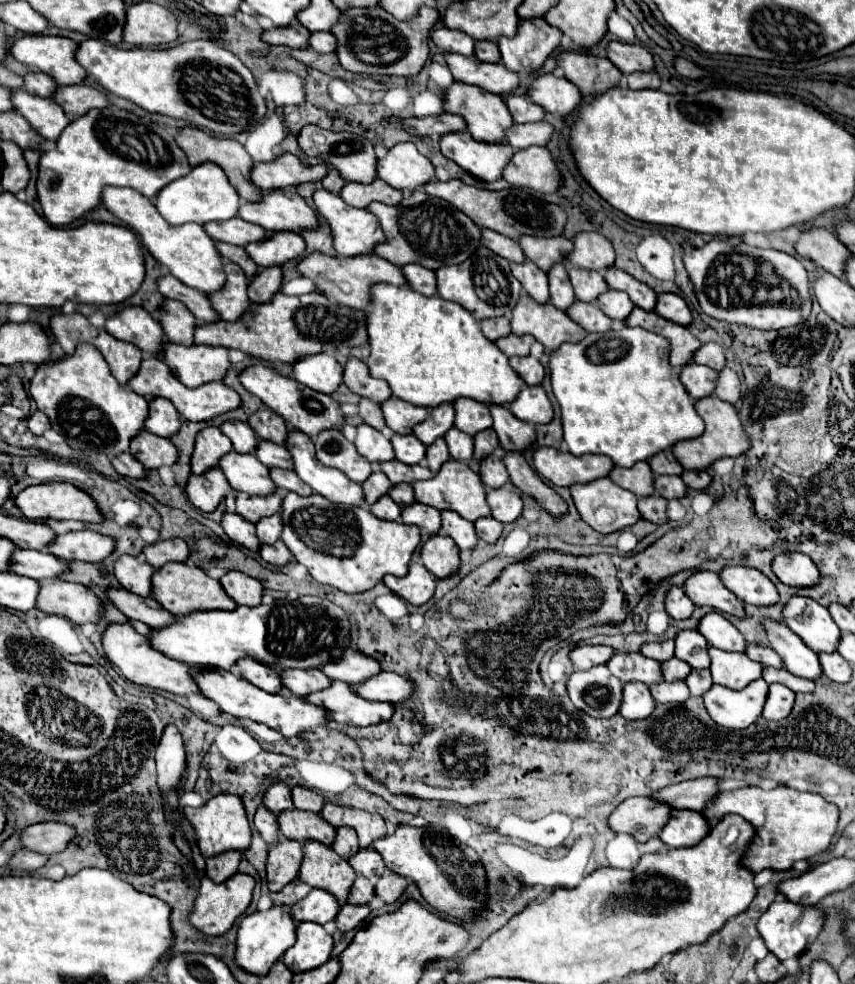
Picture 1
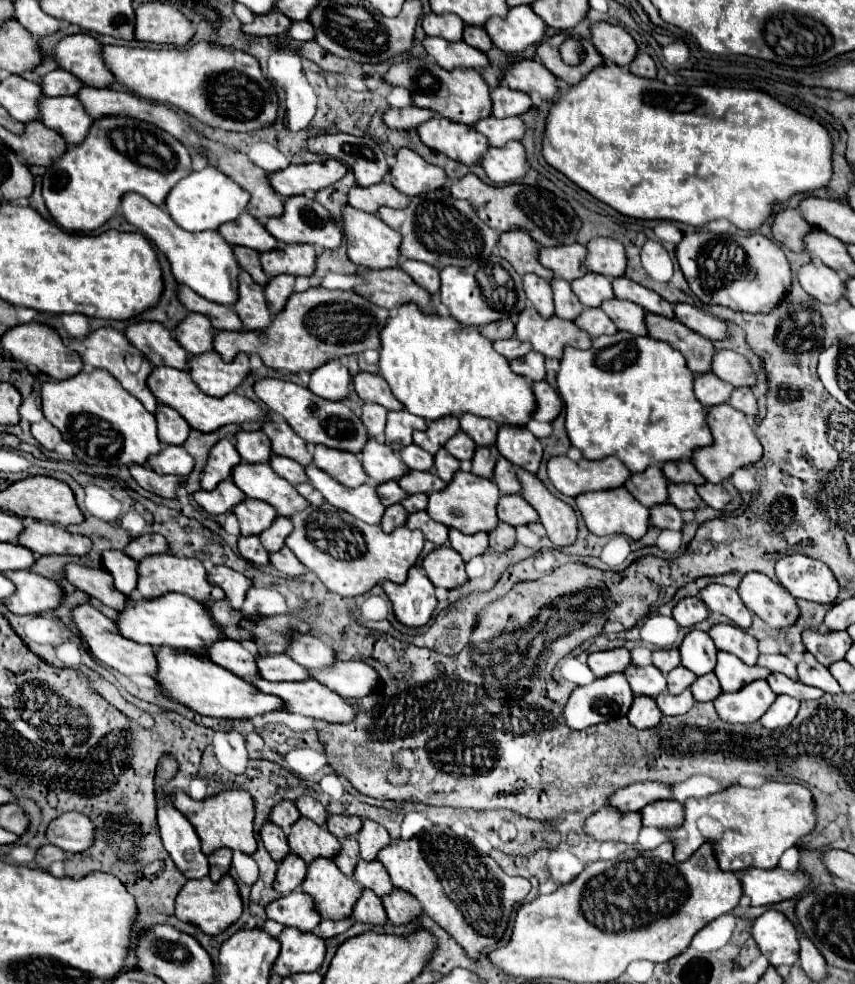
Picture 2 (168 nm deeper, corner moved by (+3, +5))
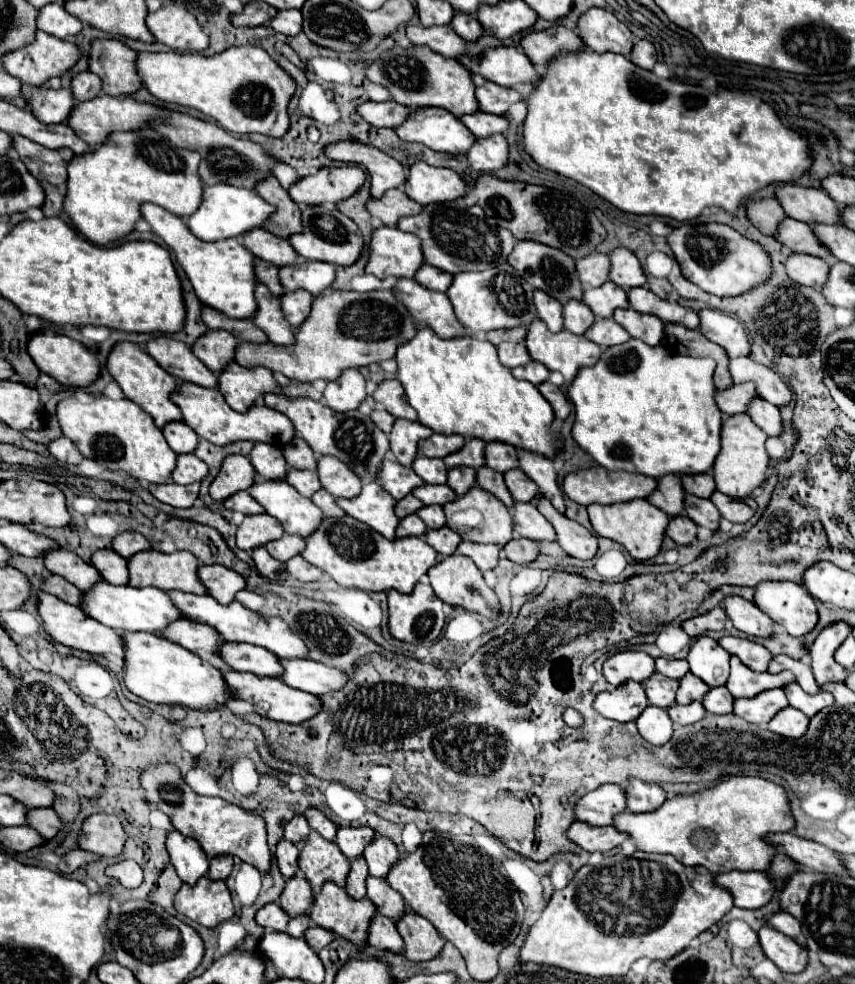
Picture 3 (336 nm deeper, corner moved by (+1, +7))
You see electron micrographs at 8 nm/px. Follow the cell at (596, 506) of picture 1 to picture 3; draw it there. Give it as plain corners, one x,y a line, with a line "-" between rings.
632,500
626,504
612,504
612,506
590,504
588,514
590,514
594,532
598,536
610,538
610,540
618,542
620,546
624,546
628,550
628,554
632,556
632,560
636,560
636,562
652,560
660,552
664,536
666,536
666,526
670,522
670,516
666,516
666,512
652,506
648,500

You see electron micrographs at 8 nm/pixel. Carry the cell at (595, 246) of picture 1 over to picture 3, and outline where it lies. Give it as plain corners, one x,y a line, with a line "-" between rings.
616,248
614,252
610,252
610,260
612,260
610,280
614,284
618,284
620,288
626,288
626,290
646,286
646,274
644,274
638,258
630,250

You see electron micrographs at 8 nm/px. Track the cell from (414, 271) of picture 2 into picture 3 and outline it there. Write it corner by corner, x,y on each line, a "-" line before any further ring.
424,264
418,274
416,274
416,282
430,288
430,290
438,290
438,292
446,292
452,284
452,274
448,272
440,272
438,268
430,266
430,264

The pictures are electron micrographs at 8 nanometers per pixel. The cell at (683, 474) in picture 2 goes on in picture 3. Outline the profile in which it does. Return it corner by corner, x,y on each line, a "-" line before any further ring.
690,474
690,476
682,476
682,484
684,484
684,490
688,494
694,494
698,498
710,498
714,494
714,490
716,490
712,474

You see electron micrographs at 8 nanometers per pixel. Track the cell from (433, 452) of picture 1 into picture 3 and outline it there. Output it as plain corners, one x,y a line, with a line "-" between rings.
454,468
454,470
448,470
448,486
458,496
464,496
474,484
476,484
476,470
472,470
472,468

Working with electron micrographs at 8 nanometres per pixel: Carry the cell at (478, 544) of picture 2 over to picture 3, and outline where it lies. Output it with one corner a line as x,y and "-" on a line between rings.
462,542
456,550
462,556
468,556
474,560
474,564
480,570
492,570
498,566
498,554
500,548
494,544
474,544
474,542

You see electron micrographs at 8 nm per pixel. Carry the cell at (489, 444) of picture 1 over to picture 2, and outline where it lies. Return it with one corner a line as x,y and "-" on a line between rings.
478,446
476,454
472,458
472,472
478,476
490,478
498,456
500,456
500,452
496,446

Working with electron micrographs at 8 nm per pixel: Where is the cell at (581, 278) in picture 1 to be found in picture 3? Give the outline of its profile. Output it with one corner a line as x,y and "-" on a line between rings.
606,282
600,288
586,286
584,288
584,302
600,318
610,318
614,314
614,310
630,306
626,290
618,288
614,282

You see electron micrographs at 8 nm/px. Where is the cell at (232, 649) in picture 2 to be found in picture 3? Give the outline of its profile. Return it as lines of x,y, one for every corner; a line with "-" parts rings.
178,618
174,624
170,624
170,628
166,628
166,632
162,636
168,638
170,642
184,646
190,652
208,650
210,654
216,654
218,646
222,644
222,640
214,628
210,628
206,624
198,624
188,618

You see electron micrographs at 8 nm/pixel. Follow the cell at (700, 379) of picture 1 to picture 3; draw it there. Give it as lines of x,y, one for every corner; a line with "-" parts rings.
732,384
726,390
716,392
716,404
726,416
736,416
736,414
746,414
750,400
758,396
754,384

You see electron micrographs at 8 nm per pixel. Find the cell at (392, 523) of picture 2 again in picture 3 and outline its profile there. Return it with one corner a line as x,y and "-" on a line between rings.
412,514
412,516
406,516
404,520
400,520
398,524
398,530
396,530
396,538
406,538
406,536
424,536
426,534
426,524
422,524
422,520

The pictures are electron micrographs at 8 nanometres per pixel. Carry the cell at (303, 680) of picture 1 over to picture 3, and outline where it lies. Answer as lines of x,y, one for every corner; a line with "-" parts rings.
224,642
218,648
218,656
226,662
226,666
238,672
250,672
256,676
272,676
272,678
282,672
282,666
272,652
252,644

